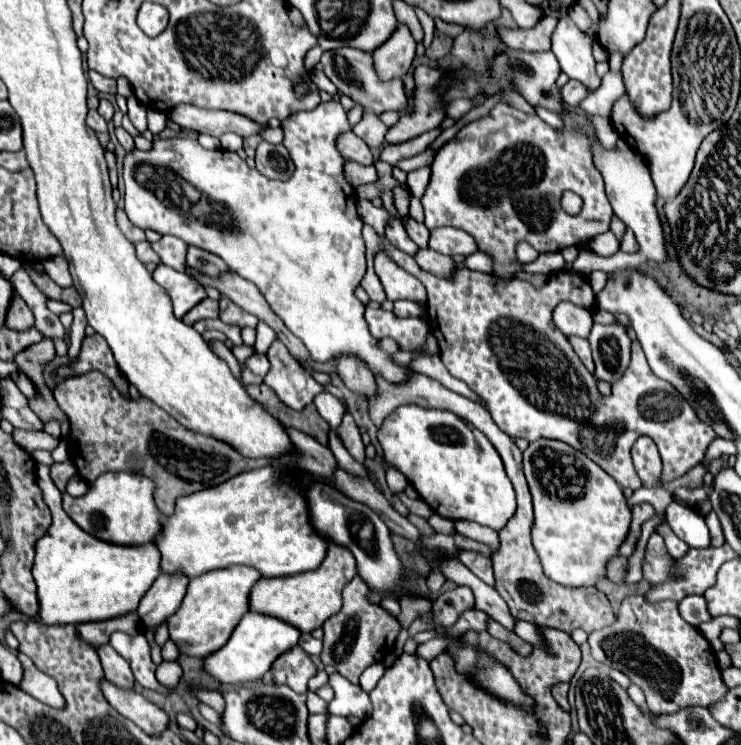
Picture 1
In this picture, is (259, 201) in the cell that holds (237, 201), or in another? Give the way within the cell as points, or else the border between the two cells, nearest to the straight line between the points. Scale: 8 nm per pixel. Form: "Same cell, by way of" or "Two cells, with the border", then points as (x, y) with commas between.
Same cell, by way of (248, 199)

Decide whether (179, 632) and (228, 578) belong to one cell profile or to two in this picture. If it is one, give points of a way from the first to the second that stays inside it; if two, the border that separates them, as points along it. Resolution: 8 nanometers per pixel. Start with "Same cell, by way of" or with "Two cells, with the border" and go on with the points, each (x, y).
Same cell, by way of (187, 622), (213, 601)

